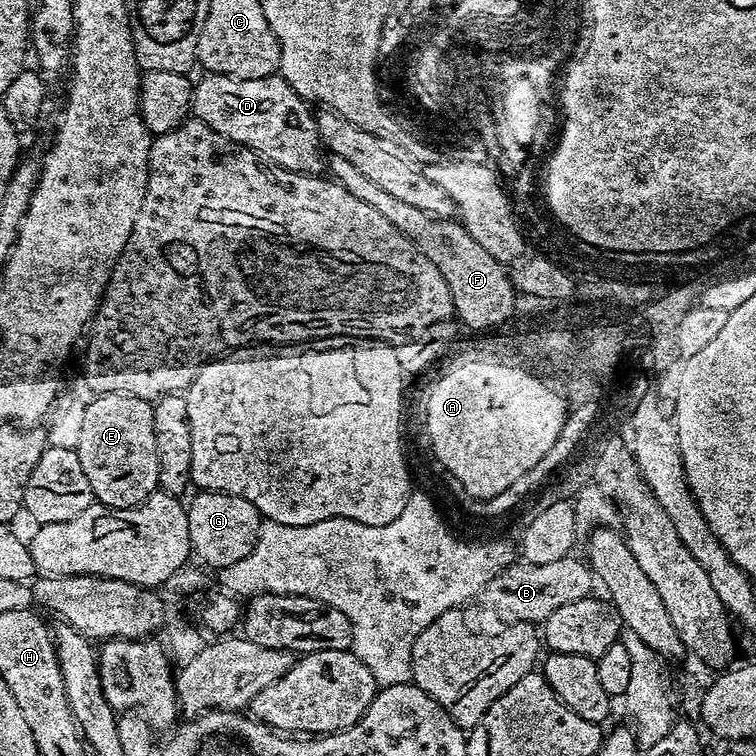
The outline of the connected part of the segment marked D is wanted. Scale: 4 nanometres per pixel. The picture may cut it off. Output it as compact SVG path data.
M204 74L192 90L191 115L230 142L256 153L261 160L291 172L316 174L322 168L322 145L309 105L277 74L266 78L230 78Z

